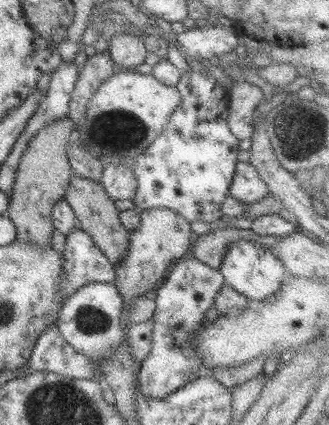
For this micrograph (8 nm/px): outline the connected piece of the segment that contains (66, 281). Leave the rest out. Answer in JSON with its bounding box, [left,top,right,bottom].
[59,229,114,305]

